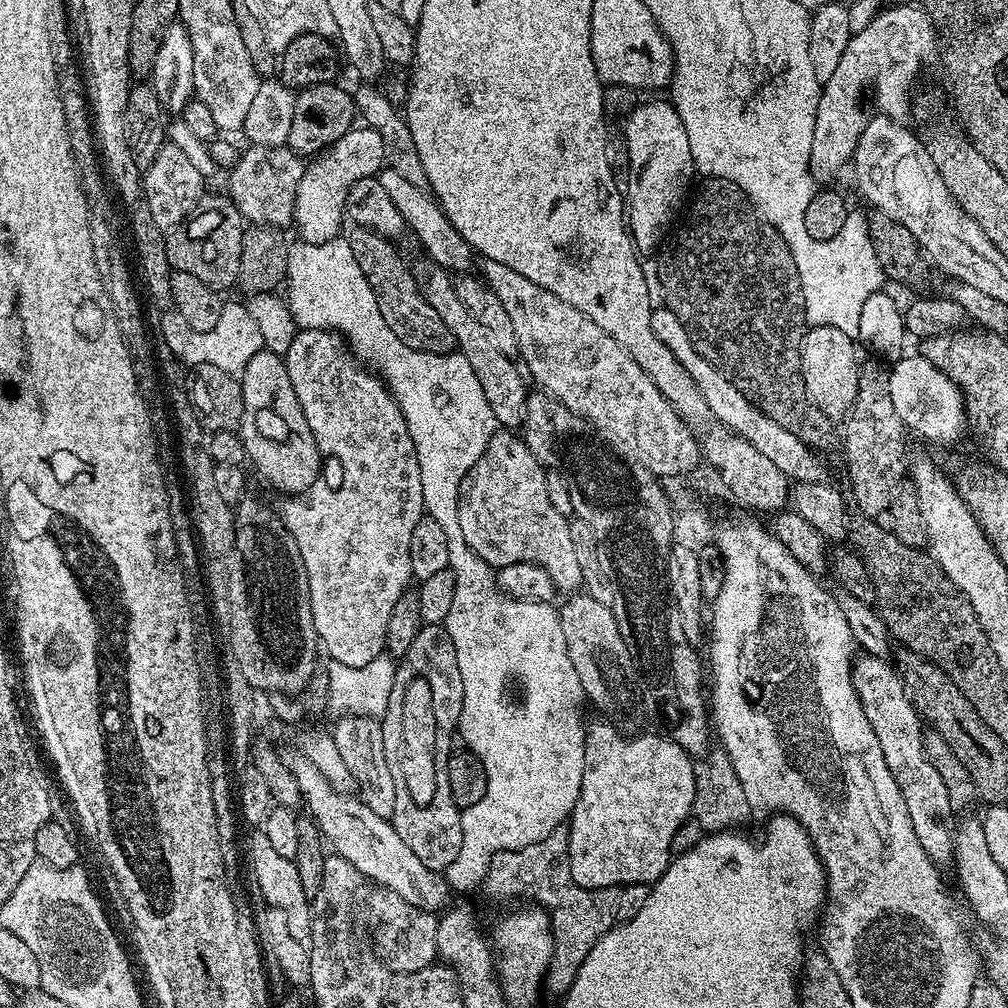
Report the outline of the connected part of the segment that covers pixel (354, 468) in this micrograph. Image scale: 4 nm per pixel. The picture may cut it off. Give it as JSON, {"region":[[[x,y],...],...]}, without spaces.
{"region":[[[301,328],[290,343],[290,348],[283,355],[286,374],[290,374],[290,384],[294,386],[294,394],[298,394],[298,402],[302,406],[302,414],[306,414],[306,422],[314,434],[314,442],[325,457],[333,456],[340,463],[340,488],[333,492],[316,492],[309,490],[303,494],[293,495],[278,508],[280,521],[290,530],[294,542],[298,542],[298,554],[302,554],[302,562],[306,566],[306,578],[310,586],[310,610],[314,614],[314,630],[316,639],[326,651],[332,655],[331,659],[342,666],[366,666],[366,662],[374,662],[385,651],[387,638],[387,623],[394,606],[402,598],[404,592],[409,591],[413,583],[410,562],[411,535],[414,526],[424,517],[425,509],[422,492],[422,473],[419,469],[418,456],[415,453],[414,440],[410,436],[410,429],[403,417],[398,402],[392,396],[388,386],[375,371],[369,370],[350,351],[349,343],[341,333],[326,329]]]}

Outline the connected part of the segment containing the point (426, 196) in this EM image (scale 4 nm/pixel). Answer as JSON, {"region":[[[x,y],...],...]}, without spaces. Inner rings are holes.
{"region":[[[391,166],[385,167],[378,177],[383,189],[387,191],[387,195],[397,206],[402,218],[405,219],[407,229],[416,234],[417,240],[424,247],[425,252],[423,253],[427,259],[442,266],[450,274],[467,273],[471,269],[468,267],[471,266],[472,259],[474,259],[473,250],[466,242],[466,238],[462,238],[462,234],[458,234],[458,230],[454,230],[454,226],[446,218],[446,214],[431,191],[424,186],[419,188],[410,177],[403,176],[398,169],[391,168]]]}

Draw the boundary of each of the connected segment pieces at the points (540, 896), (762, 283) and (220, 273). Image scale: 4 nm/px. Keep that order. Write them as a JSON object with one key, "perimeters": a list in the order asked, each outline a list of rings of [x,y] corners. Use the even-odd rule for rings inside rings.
{"perimeters":[[[[556,828],[542,842],[518,850],[499,852],[490,862],[488,877],[484,879],[483,891],[488,891],[496,900],[516,900],[543,906],[552,917],[554,954],[548,967],[547,979],[550,988],[559,994],[567,994],[582,962],[603,936],[615,928],[618,921],[618,898],[620,888],[583,888],[574,882],[570,874],[570,850],[568,830]]],[[[706,176],[695,185],[678,223],[671,229],[670,239],[661,243],[655,256],[658,280],[664,298],[662,300],[663,305],[676,315],[678,322],[682,322],[682,326],[686,326],[686,334],[690,334],[690,342],[694,342],[698,354],[702,354],[715,368],[719,368],[727,380],[734,382],[734,386],[738,386],[738,390],[742,390],[742,394],[746,394],[746,398],[751,404],[761,408],[770,418],[774,418],[774,422],[778,422],[778,426],[786,426],[786,430],[790,430],[790,434],[794,434],[810,448],[825,450],[824,448],[830,447],[832,444],[833,417],[822,414],[822,410],[818,410],[818,406],[812,404],[806,394],[806,386],[802,378],[800,346],[804,342],[808,319],[804,313],[804,291],[798,274],[798,266],[794,262],[792,248],[786,246],[784,233],[777,230],[775,224],[769,224],[767,219],[752,207],[752,201],[737,184],[721,176]]],[[[205,195],[198,205],[199,211],[188,217],[183,224],[167,233],[166,258],[172,270],[194,274],[198,282],[217,290],[235,285],[242,262],[243,232],[246,221],[243,214],[232,204],[227,195]]]]}

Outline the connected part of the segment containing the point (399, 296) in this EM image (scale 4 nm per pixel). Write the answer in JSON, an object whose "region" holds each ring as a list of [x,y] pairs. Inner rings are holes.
{"region":[[[353,227],[351,231],[352,233],[347,233],[347,242],[362,268],[362,273],[370,282],[370,289],[374,290],[378,307],[390,329],[394,330],[406,346],[413,347],[414,350],[438,355],[457,351],[454,334],[446,330],[446,322],[442,322],[442,318],[438,318],[438,313],[434,311],[434,306],[426,302],[409,261],[406,262],[400,257],[399,250],[395,248],[396,244],[370,229]]]}

